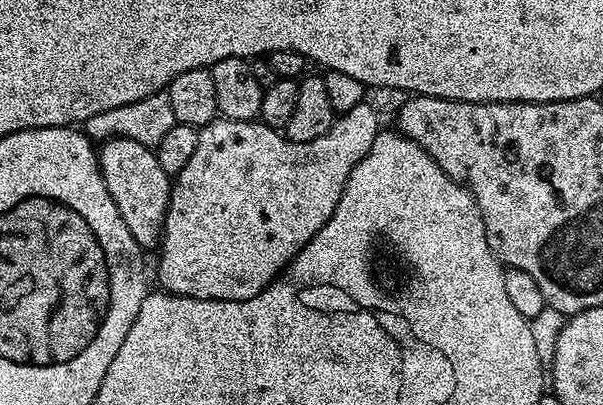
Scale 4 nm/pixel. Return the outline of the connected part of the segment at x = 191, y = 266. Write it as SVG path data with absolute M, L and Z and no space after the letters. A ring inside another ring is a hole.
M365 101L357 105L357 109L349 109L338 116L331 128L317 141L295 143L292 139L284 137L276 128L268 127L262 121L237 121L216 117L211 123L198 128L197 150L193 158L185 164L179 175L174 176L171 184L171 200L167 216L163 219L163 233L158 244L159 251L159 283L162 290L172 295L184 295L194 299L224 299L225 301L241 301L251 299L261 293L270 283L276 282L282 275L284 267L294 259L295 255L316 233L333 217L333 209L337 209L337 201L341 201L341 193L345 189L345 181L349 181L349 173L373 149L375 138L381 130L379 115L370 107L370 102Z

